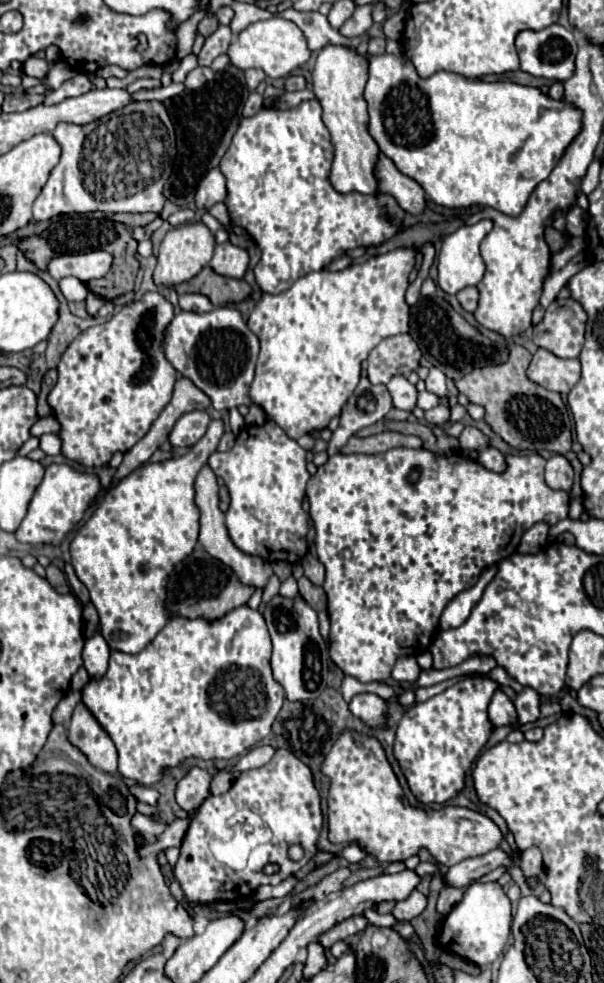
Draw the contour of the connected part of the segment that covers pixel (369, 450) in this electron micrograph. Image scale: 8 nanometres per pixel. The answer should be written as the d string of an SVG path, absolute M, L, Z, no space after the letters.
M382 432L376 436L368 436L368 438L356 438L352 436L344 448L342 454L382 454L390 448L422 448L422 440L418 436L406 436L400 432Z

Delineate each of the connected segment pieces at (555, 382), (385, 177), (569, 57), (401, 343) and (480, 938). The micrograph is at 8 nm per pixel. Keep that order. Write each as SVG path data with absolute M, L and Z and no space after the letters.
M538 348L526 370L526 376L530 382L566 396L568 390L572 390L572 386L580 380L580 362L578 358L566 360L544 348Z
M380 154L376 164L376 178L380 182L380 190L394 196L400 208L408 214L422 214L426 208L426 194L418 182L400 174L390 158Z
M552 24L544 30L522 30L516 36L516 48L520 56L520 70L532 76L564 82L574 74L574 58L576 58L578 46L576 46L574 34L560 24Z
M410 334L384 338L368 356L368 378L372 384L388 384L392 376L418 370L422 352Z
M472 882L462 900L446 914L440 928L440 942L450 952L476 962L478 966L492 964L502 956L510 936L510 900L498 882Z

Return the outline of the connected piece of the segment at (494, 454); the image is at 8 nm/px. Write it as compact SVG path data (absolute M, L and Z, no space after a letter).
M488 448L488 450L480 452L478 462L482 466L486 466L488 470L496 470L496 472L504 470L504 454L500 450L496 450L496 448Z

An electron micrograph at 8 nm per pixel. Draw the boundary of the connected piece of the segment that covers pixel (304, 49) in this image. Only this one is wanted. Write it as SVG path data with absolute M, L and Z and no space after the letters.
M274 16L270 20L250 24L244 32L240 32L238 38L230 44L228 56L230 62L240 70L260 68L266 72L268 78L286 78L288 74L292 74L292 70L298 70L302 64L308 62L310 50L302 30L294 22Z

